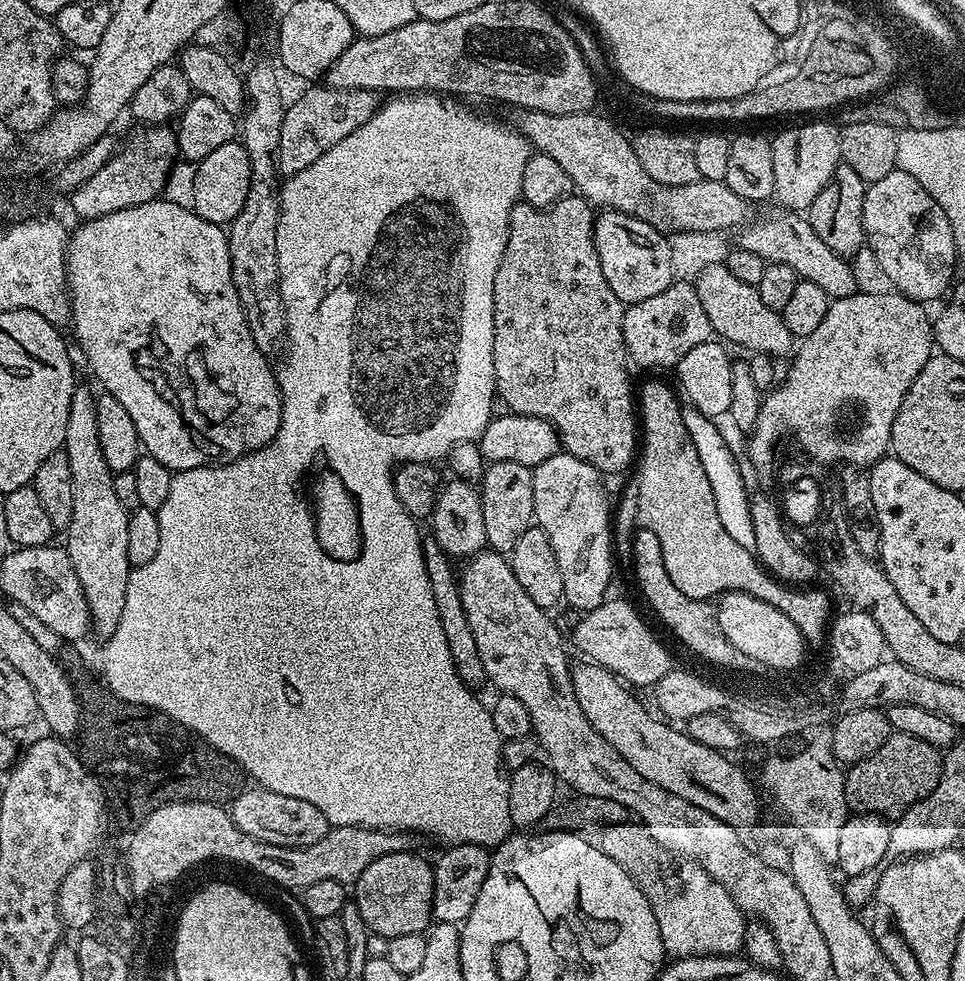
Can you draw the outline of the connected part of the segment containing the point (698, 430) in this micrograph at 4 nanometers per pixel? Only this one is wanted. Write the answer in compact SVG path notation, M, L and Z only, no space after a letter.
M689 404L683 405L682 410L682 422L685 423L686 430L689 431L694 450L697 451L701 465L705 469L706 478L709 479L718 518L721 519L726 534L729 534L738 546L743 546L746 550L755 553L754 524L750 519L749 510L750 492L746 490L744 476L733 450L711 417L702 414L700 410Z

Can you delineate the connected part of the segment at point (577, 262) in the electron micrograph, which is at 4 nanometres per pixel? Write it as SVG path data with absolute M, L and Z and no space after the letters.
M569 194L559 200L557 204L552 204L548 208L535 208L523 202L516 204L514 210L508 219L508 241L506 242L506 250L502 254L502 262L498 262L498 274L494 274L494 374L496 375L496 390L499 399L504 399L504 404L509 413L518 416L533 416L534 418L542 418L546 422L550 422L556 431L562 437L563 451L569 452L574 458L578 458L582 462L586 462L590 466L594 466L605 477L611 478L619 472L624 472L628 467L633 467L634 461L638 456L638 416L634 411L634 384L632 388L632 380L628 377L628 368L630 369L630 361L628 351L624 345L622 338L622 318L624 317L624 309L626 305L618 298L618 294L614 294L614 290L610 290L610 282L606 282L606 274L602 274L602 262L598 258L598 250L596 249L596 216L594 208L579 194Z

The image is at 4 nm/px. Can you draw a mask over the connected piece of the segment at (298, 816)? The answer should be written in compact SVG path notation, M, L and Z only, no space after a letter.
M259 786L245 787L244 791L231 801L230 811L234 826L238 826L242 834L250 834L250 838L283 848L314 846L318 838L326 838L330 827L326 814L322 814L318 806L313 806L311 802L302 802L302 798L286 798L286 794L274 794L274 790Z

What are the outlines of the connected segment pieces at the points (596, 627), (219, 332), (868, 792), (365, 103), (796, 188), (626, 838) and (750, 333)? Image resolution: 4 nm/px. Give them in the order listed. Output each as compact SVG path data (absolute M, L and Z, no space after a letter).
M609 598L592 612L579 617L572 640L581 657L598 664L620 677L625 685L644 688L655 686L666 673L672 671L674 661L668 657L664 644L652 633L652 628L624 600Z
M157 198L150 202L142 202L138 206L130 206L126 210L118 210L111 212L105 216L99 216L96 220L86 220L77 223L77 228L71 229L68 237L68 246L66 249L66 271L68 274L68 299L72 301L72 319L70 321L70 329L76 335L76 344L80 347L80 352L84 355L84 360L88 363L90 371L96 375L96 380L101 384L103 391L107 395L118 398L118 402L126 409L126 414L130 414L130 419L134 421L134 430L140 439L141 449L147 455L158 458L158 462L162 462L162 466L169 468L173 474L182 470L194 470L201 468L207 464L228 464L232 460L237 460L239 456L243 456L246 452L253 452L259 448L265 448L267 444L272 443L272 439L278 434L278 426L282 418L282 397L280 396L280 387L276 382L274 368L271 368L269 357L262 354L262 350L258 350L258 342L254 342L254 334L250 334L250 326L246 314L242 310L242 302L238 298L238 290L234 290L234 282L232 281L232 271L230 270L230 252L228 246L228 233L223 227L214 222L206 222L206 218L202 218L198 213L192 211L191 207L175 204L172 200L164 200L165 198Z
M892 732L886 742L874 750L874 754L847 769L844 777L845 801L853 813L895 818L938 786L942 769L941 749L930 746L930 742L922 742L922 738Z
M309 86L298 102L287 105L284 109L281 141L275 160L281 177L298 174L306 170L306 166L318 162L318 158L322 158L326 150L338 146L342 138L348 138L359 126L365 125L375 114L382 100L381 93L370 90L316 87L320 86Z
M816 118L813 124L800 124L771 137L774 154L774 200L781 209L807 213L808 208L822 194L822 186L830 182L834 170L841 164L840 128Z
M638 822L612 824L603 829L600 845L634 878L658 919L665 953L670 956L737 955L744 947L747 917L729 891L692 861L677 866L673 855Z
M723 263L706 266L695 277L694 283L698 298L702 301L702 310L706 310L712 331L721 341L729 345L741 344L742 347L749 348L749 353L760 353L773 358L787 357L793 351L794 338L790 330L786 330L783 315L770 310L770 306L762 302L755 284L734 278L734 274L730 274Z

